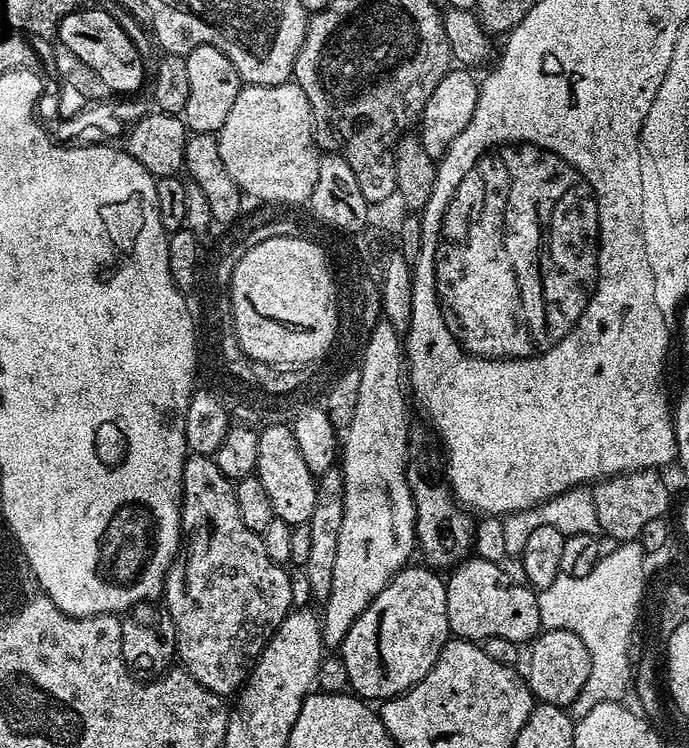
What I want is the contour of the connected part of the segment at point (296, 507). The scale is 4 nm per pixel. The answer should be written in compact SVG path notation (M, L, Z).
M287 424L270 426L260 432L258 442L258 466L255 475L260 477L262 486L266 486L266 494L270 498L270 506L274 506L276 519L285 520L287 524L307 524L314 511L317 477L313 476L310 466L302 459L302 450L298 450L298 442L294 442L294 434Z

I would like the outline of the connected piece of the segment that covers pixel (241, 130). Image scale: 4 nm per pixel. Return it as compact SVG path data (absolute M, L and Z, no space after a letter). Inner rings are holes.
M294 82L262 86L250 84L241 87L238 102L230 110L230 118L218 133L222 162L234 178L241 193L257 196L260 200L277 200L280 204L300 204L311 201L314 182L318 178L320 156L316 152L316 140L312 137L314 117L306 94Z

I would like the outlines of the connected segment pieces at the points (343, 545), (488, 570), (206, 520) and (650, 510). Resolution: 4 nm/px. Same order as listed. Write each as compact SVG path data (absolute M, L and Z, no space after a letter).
M387 318L381 319L378 324L376 324L373 328L373 332L369 336L369 340L366 341L364 348L362 349L362 355L364 357L358 361L358 367L360 369L360 382L358 384L358 406L354 406L354 418L350 418L350 422L348 423L348 427L342 436L342 469L344 474L344 509L342 510L342 526L341 530L338 531L338 542L337 549L334 553L334 568L333 568L333 581L330 582L329 594L327 599L323 601L322 606L324 606L324 612L322 611L322 627L324 629L324 646L325 649L328 650L336 650L339 649L340 645L344 643L344 639L346 638L346 634L350 630L350 626L354 626L354 622L367 610L370 606L370 602L372 601L378 593L383 590L385 586L392 581L392 577L396 575L397 572L400 571L401 568L405 567L409 563L408 555L411 552L414 552L414 549L417 547L416 543L416 507L414 506L414 502L412 501L412 491L410 490L410 486L408 485L408 462L410 459L410 451L408 452L408 416L404 413L404 392L400 389L400 380L402 384L402 377L406 372L406 356L402 351L402 338L401 335L396 331L396 327L390 323Z
M465 559L451 569L446 580L446 618L448 631L461 640L479 642L486 638L510 638L527 645L540 635L537 593L527 583L513 580L492 560Z
M189 455L184 461L180 486L182 489L182 495L180 497L182 555L178 560L180 572L172 570L165 576L162 589L162 603L167 608L170 618L174 622L174 630L176 631L176 656L178 660L184 663L181 664L183 671L188 672L201 686L213 692L214 695L221 698L228 698L228 695L231 697L243 685L244 681L248 679L248 673L251 672L253 664L260 657L260 651L266 647L268 639L280 629L280 623L288 617L288 613L293 611L292 576L290 572L287 572L289 569L285 565L274 563L270 558L270 554L266 554L263 535L254 530L250 530L250 526L246 526L246 522L242 522L242 517L238 514L238 502L234 502L233 481L228 480L226 474L222 474L222 470L218 470L216 461L212 456Z
M656 470L623 472L621 476L609 476L607 480L599 481L590 493L601 524L601 533L612 535L620 542L639 541L646 522L658 518L670 506L668 488L660 481L660 475Z

